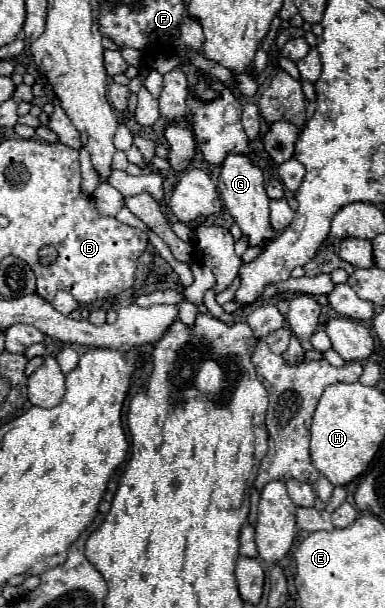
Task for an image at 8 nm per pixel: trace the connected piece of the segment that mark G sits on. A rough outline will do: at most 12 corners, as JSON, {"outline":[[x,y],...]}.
{"outline":[[246,155],[222,163],[220,197],[248,237],[266,247],[270,225],[262,171]]}

